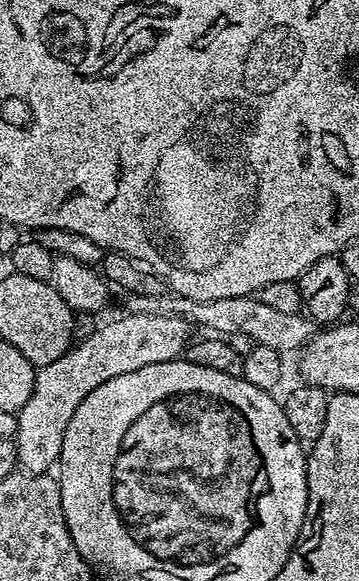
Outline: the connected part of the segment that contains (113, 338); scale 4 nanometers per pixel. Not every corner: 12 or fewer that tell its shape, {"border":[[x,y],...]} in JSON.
{"border":[[129,313],[36,371],[16,414],[29,474],[59,463],[94,388],[183,355],[188,323]]}

